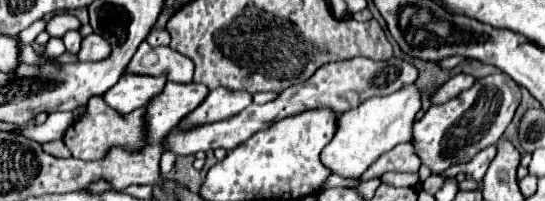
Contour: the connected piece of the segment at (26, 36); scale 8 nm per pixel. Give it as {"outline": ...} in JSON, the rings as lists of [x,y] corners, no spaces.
{"outline":[[[36,21],[36,23],[32,23],[28,29],[20,31],[20,33],[18,33],[18,39],[20,39],[22,43],[28,43],[28,45],[30,45],[40,31],[44,31],[44,21]]]}

